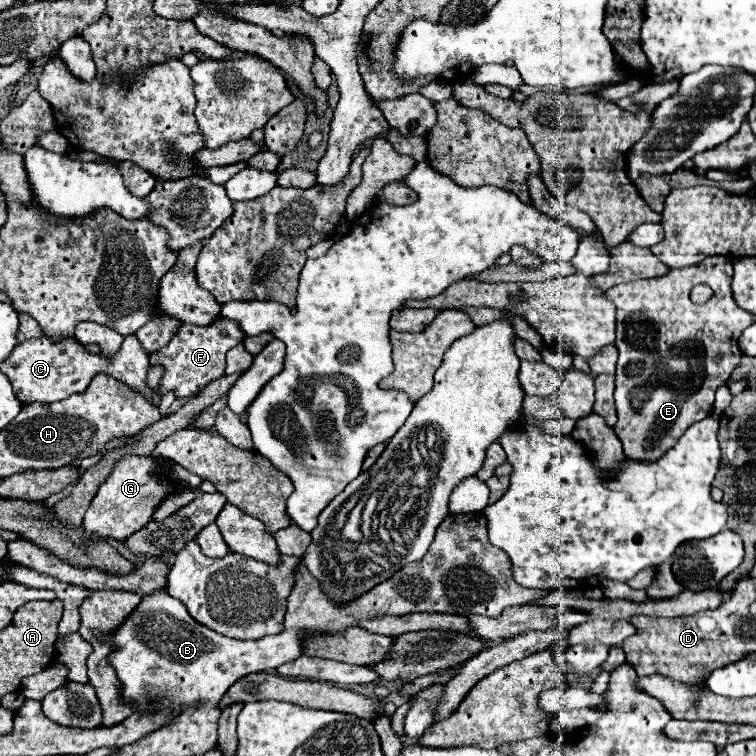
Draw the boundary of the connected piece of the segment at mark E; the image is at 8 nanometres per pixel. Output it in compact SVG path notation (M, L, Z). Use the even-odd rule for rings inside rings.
M708 256L704 258L704 262L694 264L694 266L686 266L686 268L670 268L664 276L656 276L652 280L636 280L632 284L618 284L616 288L610 288L604 292L604 296L608 296L610 302L616 304L616 348L620 352L618 358L618 366L616 366L616 410L618 410L618 422L614 426L618 438L622 440L624 446L624 454L628 458L638 458L638 460L656 460L660 458L666 450L670 450L678 438L686 432L688 426L692 426L694 422L706 418L712 412L712 404L714 404L714 392L718 386L726 384L728 376L732 374L732 370L738 366L740 362L740 346L738 346L738 338L744 332L744 328L748 328L754 322L754 316L750 312L744 312L744 308L740 308L736 304L736 300L732 300L732 290L730 290L730 278L732 278L732 262L728 256ZM696 284L706 284L714 290L714 296L704 302L704 304L694 304L690 300L690 290Z

